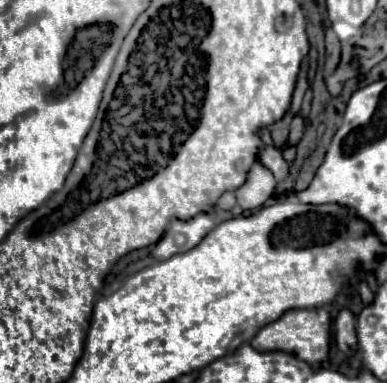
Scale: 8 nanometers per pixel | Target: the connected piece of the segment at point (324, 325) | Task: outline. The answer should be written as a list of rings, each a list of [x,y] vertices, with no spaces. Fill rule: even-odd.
[[[311,307],[311,309],[289,309],[283,313],[277,321],[265,325],[253,339],[251,347],[265,353],[265,351],[285,351],[301,361],[307,363],[321,363],[327,359],[329,353],[329,313],[323,307]]]

